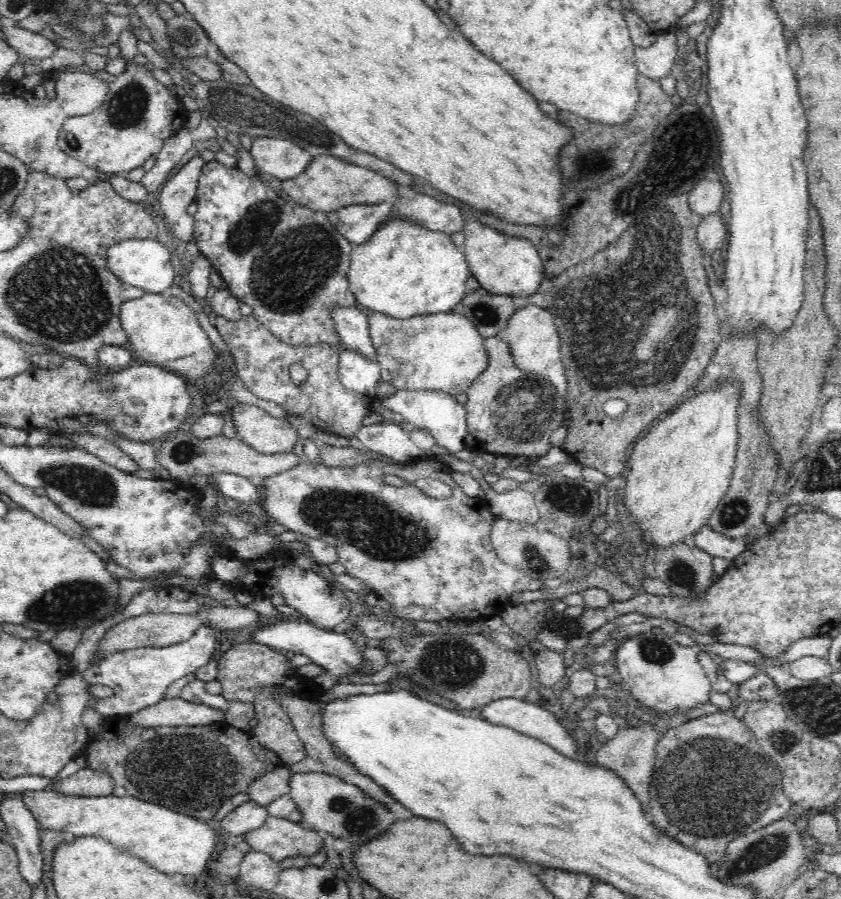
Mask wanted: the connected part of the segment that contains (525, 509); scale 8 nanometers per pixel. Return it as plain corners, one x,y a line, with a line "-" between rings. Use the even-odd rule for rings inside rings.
484,484
483,492
486,492
485,499
492,514
498,519
538,525
540,511
531,492
515,487
511,491
498,493
488,484

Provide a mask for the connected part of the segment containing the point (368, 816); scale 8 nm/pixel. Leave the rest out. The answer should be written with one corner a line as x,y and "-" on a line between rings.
293,773
290,778
290,796
296,801
303,816
300,827
326,833
352,846
364,846
374,838
382,838
382,834
390,832
396,822
396,816
382,802
370,797
359,786
331,774

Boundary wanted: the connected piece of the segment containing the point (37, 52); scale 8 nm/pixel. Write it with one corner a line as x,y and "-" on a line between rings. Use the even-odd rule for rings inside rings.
18,26
4,28
4,33
6,33
6,42
23,58
46,60
52,58
57,50
56,45
46,39
44,34
18,29

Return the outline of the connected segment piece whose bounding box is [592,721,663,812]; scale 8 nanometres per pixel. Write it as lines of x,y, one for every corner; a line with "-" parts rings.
643,722
640,725
620,729
618,734
605,742
598,750
598,756
592,756
593,763
606,770
611,770
625,784
640,802
642,811
650,810
649,793
652,776
654,774
654,764
656,759
656,746
663,737
663,733
656,730
654,722

